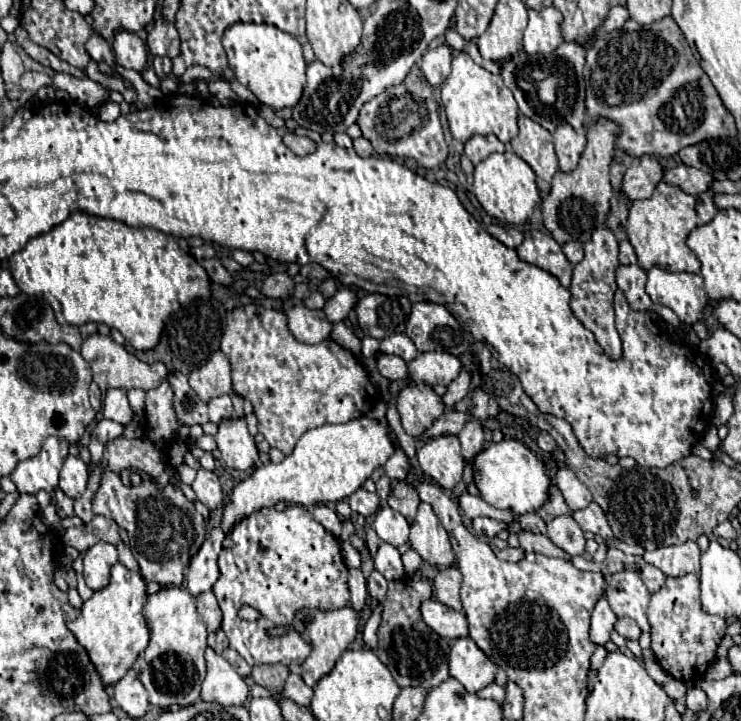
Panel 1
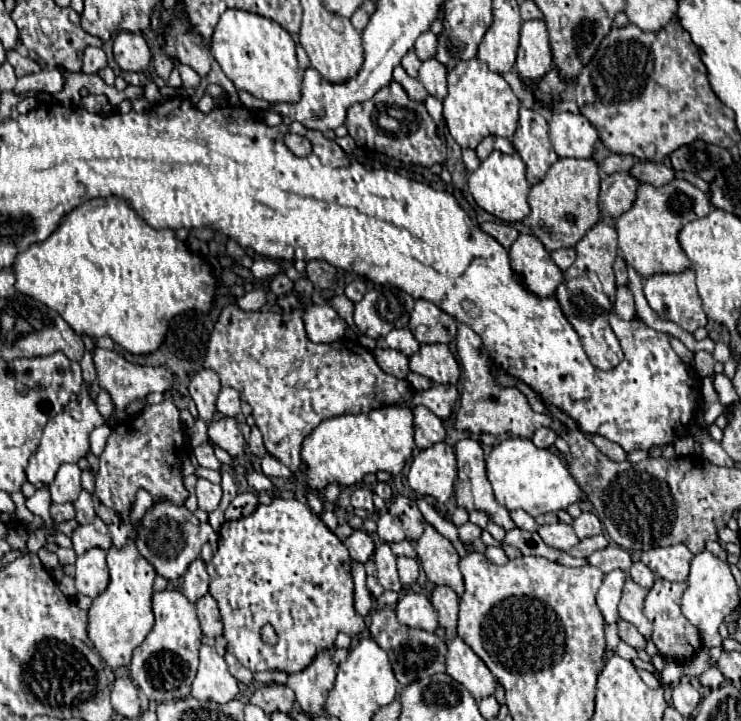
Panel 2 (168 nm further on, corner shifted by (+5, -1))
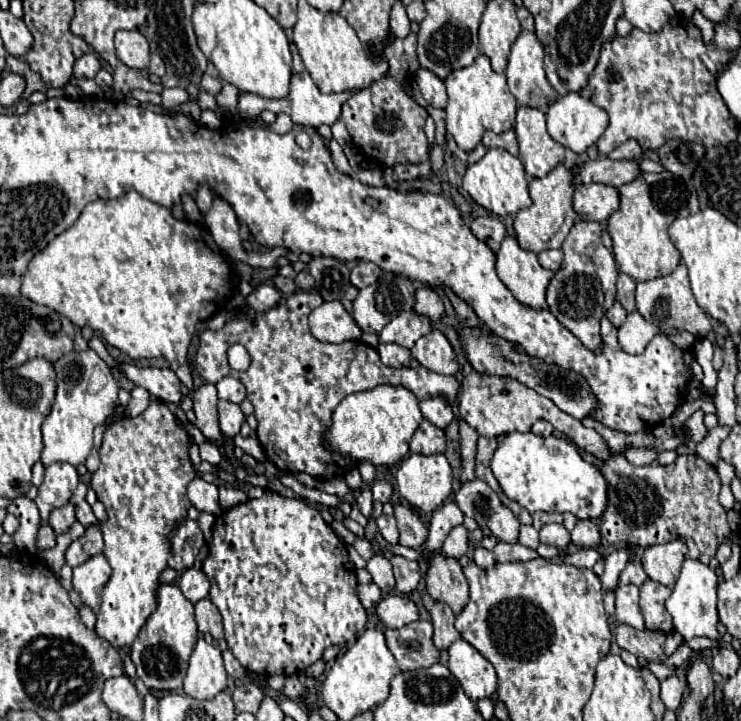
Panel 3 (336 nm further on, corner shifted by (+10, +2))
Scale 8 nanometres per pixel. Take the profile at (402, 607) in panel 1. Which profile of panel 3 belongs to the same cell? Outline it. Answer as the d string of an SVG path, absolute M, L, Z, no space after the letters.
M417 620L415 624L407 624L401 630L389 630L385 626L379 626L379 628L385 632L387 646L393 652L393 656L397 658L399 670L419 670L419 668L429 668L435 662L439 662L441 652L433 644L433 626L431 626L431 622Z

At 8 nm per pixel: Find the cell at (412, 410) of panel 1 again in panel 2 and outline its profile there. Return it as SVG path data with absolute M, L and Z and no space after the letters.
M414 407L412 415L414 415L414 441L418 449L426 449L438 441L444 441L442 419L438 419L430 409Z

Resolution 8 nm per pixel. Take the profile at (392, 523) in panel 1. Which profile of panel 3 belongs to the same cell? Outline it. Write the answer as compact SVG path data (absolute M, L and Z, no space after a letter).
M387 514L379 516L379 518L377 518L377 526L379 526L381 536L383 536L387 542L397 544L397 540L399 540L399 530L397 530L397 524L395 524L395 518L393 518L393 516L387 516Z

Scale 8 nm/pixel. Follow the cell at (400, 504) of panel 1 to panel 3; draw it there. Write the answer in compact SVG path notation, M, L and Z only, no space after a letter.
M401 504L395 506L395 518L397 518L397 528L399 528L399 544L409 546L409 548L421 548L427 540L427 526L419 520L419 516Z

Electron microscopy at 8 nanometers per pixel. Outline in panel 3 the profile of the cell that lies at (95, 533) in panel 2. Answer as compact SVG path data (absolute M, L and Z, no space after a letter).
M89 526L85 536L71 542L71 546L65 552L65 562L75 568L77 564L83 564L87 558L103 552L103 536L97 526Z

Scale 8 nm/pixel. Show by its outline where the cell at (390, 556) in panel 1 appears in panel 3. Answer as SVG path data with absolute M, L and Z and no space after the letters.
M375 554L371 560L367 560L367 572L371 574L373 582L381 588L383 594L395 592L395 578L391 570L391 562L383 554Z

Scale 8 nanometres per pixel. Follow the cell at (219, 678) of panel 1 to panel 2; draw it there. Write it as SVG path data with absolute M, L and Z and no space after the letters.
M200 647L200 667L192 683L192 697L214 703L228 703L238 697L238 681L230 675L224 657L214 647Z

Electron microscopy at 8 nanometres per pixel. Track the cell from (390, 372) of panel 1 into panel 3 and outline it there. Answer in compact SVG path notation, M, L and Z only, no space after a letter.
M379 344L377 346L383 364L391 366L391 368L403 368L409 366L411 362L411 352L399 344Z

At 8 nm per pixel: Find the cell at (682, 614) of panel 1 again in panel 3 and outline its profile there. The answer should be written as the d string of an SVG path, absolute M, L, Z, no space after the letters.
M645 580L641 586L641 612L645 618L645 626L649 630L671 632L673 622L669 612L665 610L665 600L671 596L671 588L657 584L653 580Z

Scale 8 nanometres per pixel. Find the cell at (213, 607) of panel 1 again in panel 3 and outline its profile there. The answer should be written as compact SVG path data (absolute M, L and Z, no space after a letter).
M205 598L201 602L195 604L195 618L199 624L199 630L203 634L211 634L215 640L223 638L223 624L221 624L221 614L217 610L217 606Z

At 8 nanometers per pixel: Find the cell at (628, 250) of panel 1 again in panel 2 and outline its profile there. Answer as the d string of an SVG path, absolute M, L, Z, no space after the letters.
M620 255L614 261L614 273L616 273L616 283L618 285L628 285L628 269L626 269L626 263Z

